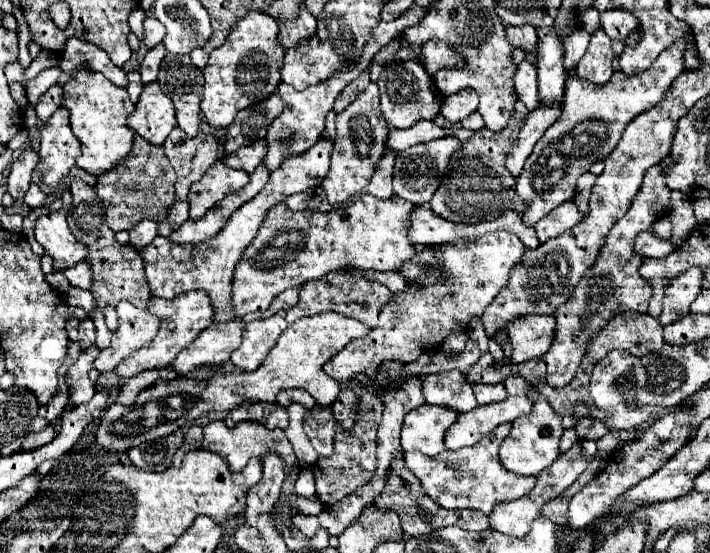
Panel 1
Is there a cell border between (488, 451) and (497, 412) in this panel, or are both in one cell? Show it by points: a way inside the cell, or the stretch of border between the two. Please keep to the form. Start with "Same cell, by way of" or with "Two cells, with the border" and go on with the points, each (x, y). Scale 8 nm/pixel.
Two cells, with the border (445, 450), (459, 451), (464, 447), (475, 445), (482, 437), (494, 431), (496, 427), (512, 424)

